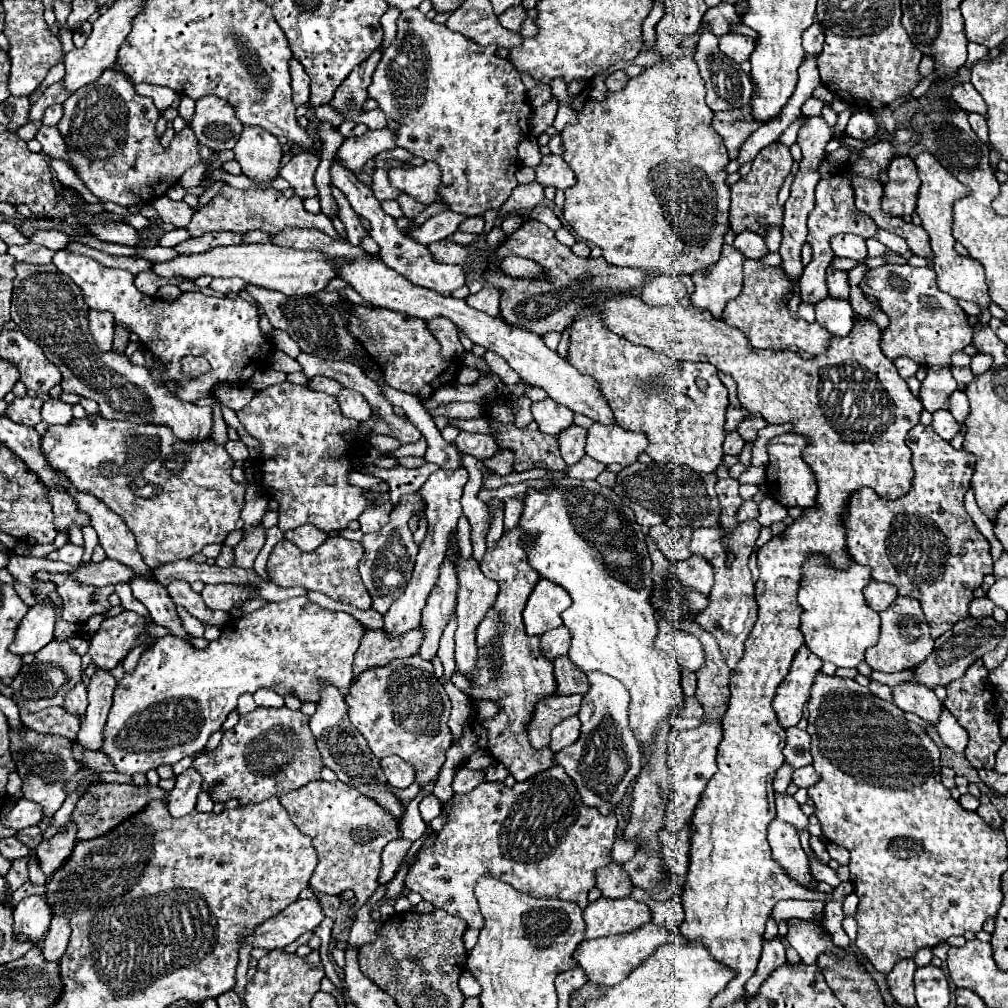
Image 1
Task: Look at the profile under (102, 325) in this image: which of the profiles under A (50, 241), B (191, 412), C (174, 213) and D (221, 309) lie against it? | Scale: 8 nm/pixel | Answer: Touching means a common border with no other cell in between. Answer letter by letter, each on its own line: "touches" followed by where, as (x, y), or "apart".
A: apart
B: touches (92, 335)
C: apart
D: touches (108, 312)

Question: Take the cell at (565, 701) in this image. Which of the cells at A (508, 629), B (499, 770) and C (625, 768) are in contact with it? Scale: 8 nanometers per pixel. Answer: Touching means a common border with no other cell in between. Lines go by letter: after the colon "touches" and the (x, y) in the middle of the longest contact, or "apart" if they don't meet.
A: touches (528, 721)
B: apart
C: touches (580, 705)

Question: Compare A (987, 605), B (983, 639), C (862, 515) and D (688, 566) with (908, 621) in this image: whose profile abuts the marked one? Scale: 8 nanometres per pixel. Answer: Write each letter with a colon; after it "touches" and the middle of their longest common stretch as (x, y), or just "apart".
A: apart
B: touches (926, 657)
C: touches (922, 612)
D: apart

